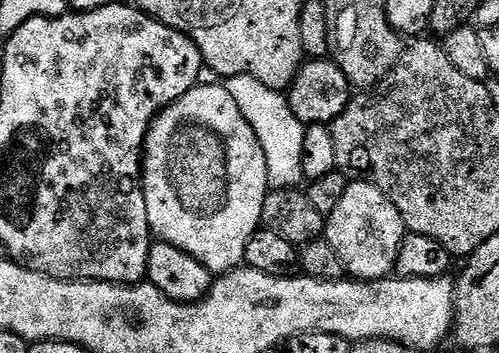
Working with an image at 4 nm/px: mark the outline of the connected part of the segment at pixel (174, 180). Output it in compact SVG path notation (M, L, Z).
M216 83L197 84L153 120L144 139L142 179L146 214L153 237L198 258L198 262L214 274L223 274L244 264L246 246L253 234L262 228L262 206L270 185L266 154L262 154L252 124L246 122L242 110L238 110L238 102L230 98L230 90L226 90L223 83Z

